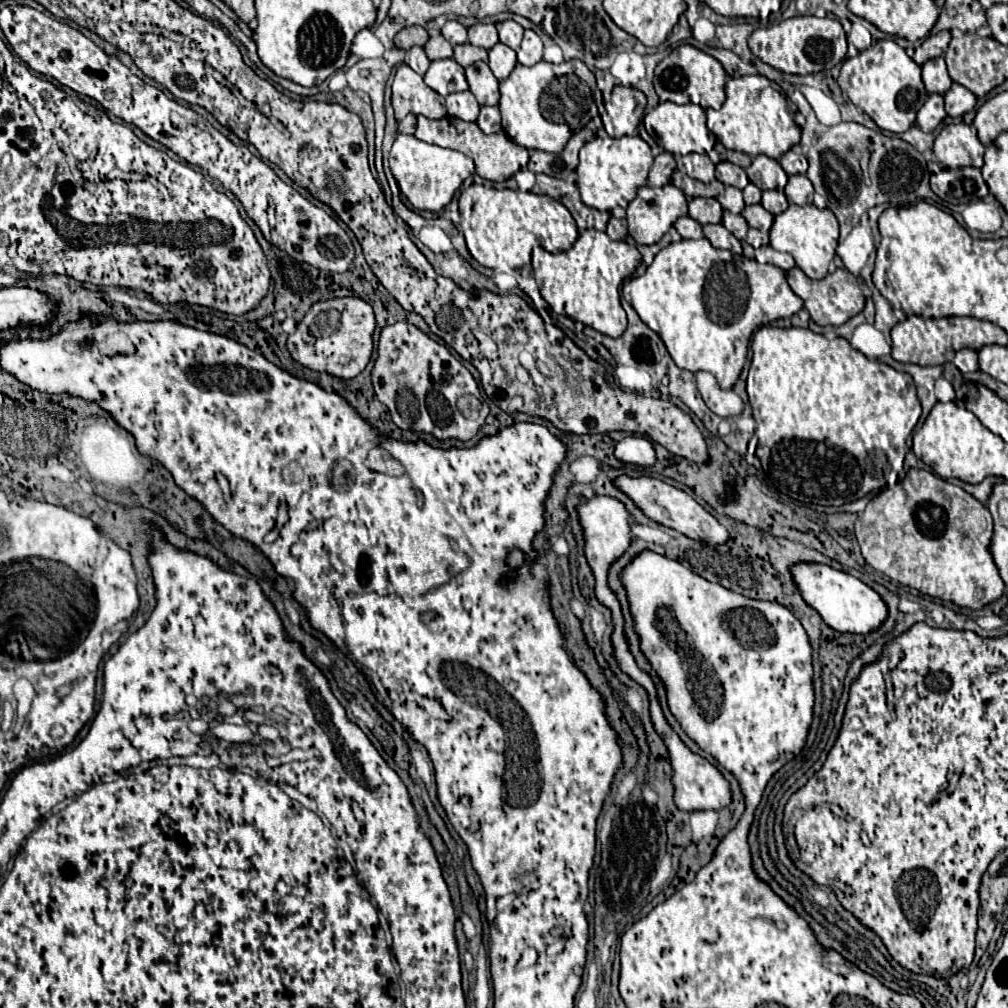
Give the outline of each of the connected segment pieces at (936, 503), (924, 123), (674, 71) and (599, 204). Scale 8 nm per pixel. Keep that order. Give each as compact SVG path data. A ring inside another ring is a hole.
M912 468L902 482L886 486L868 502L856 520L856 540L864 560L892 580L932 598L978 610L1004 592L988 552L992 528L992 516L982 502L928 470Z
M930 94L928 100L924 102L924 106L918 112L918 126L924 132L934 132L942 120L946 118L946 110L944 110L944 96L942 94Z
M684 44L676 50L672 50L658 66L654 74L654 88L656 94L660 96L662 102L674 102L676 104L686 104L688 102L698 104L704 109L714 108L718 110L724 104L724 82L726 82L726 72L722 64L712 58L710 54Z
M604 128L597 131L594 140L586 142L580 150L580 164L576 168L578 180L576 186L582 194L582 202L596 210L614 210L616 206L626 208L634 198L640 186L646 184L648 170L652 168L650 146L640 136L622 136L618 140L611 138Z

